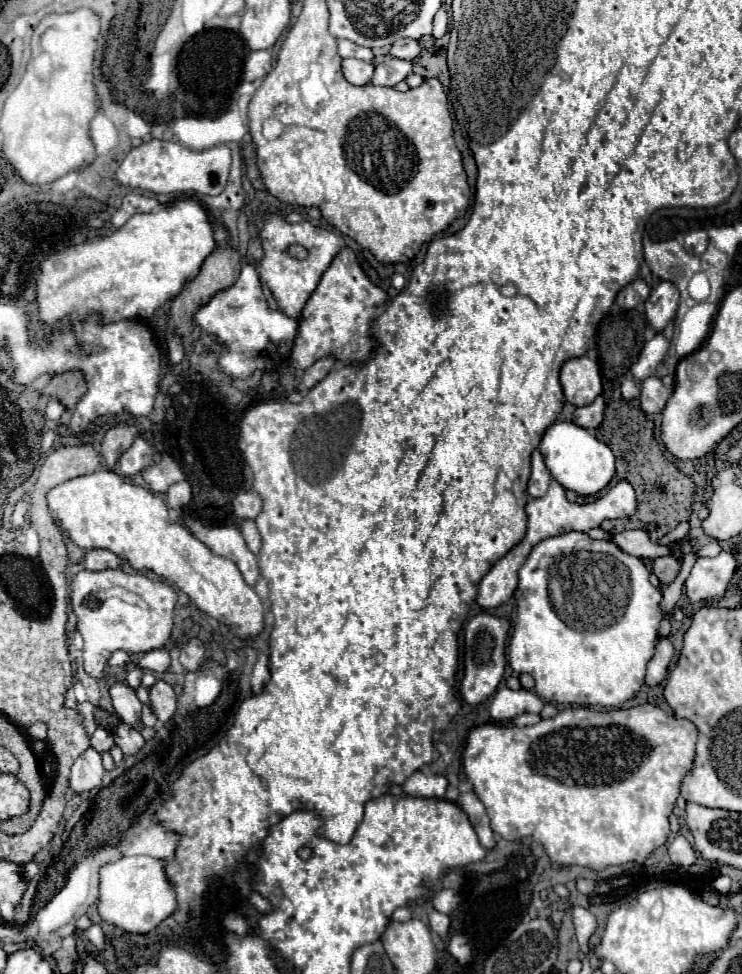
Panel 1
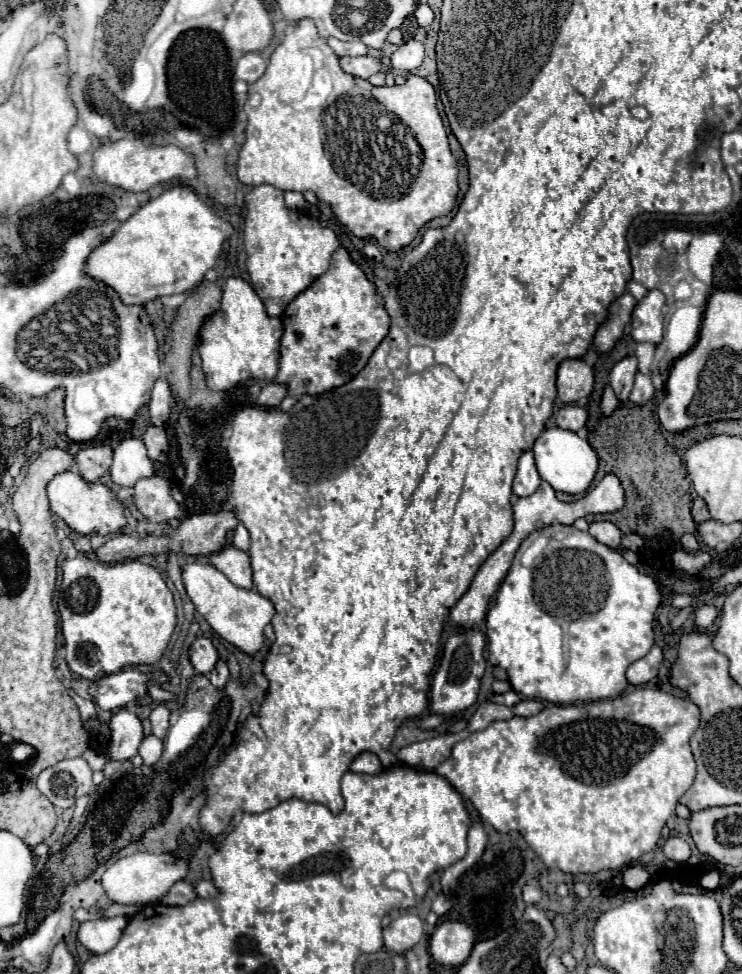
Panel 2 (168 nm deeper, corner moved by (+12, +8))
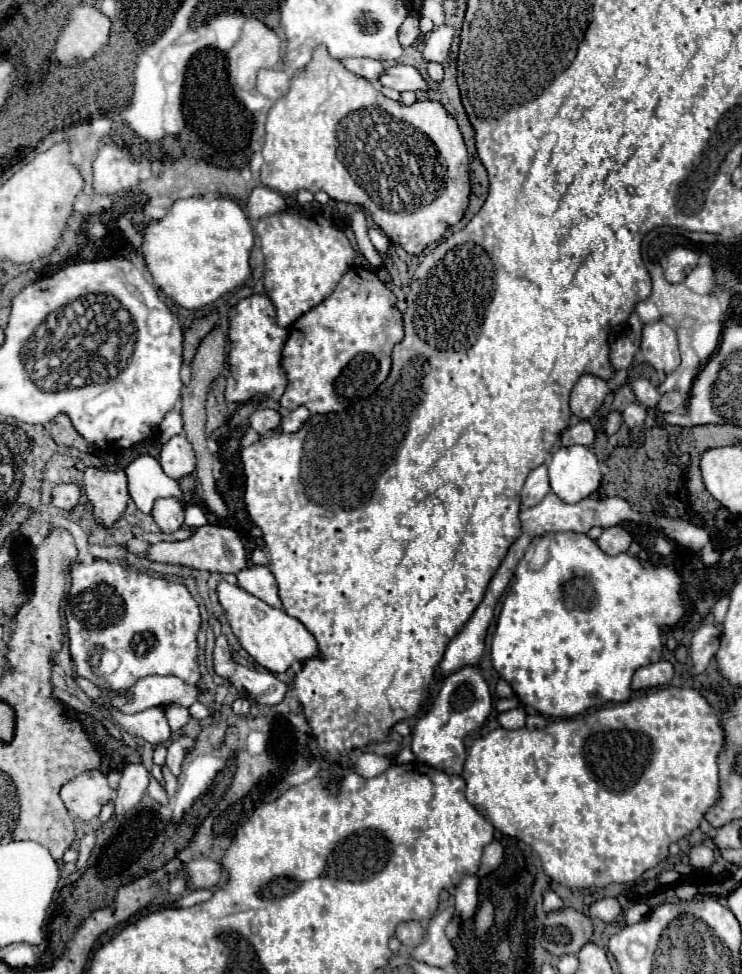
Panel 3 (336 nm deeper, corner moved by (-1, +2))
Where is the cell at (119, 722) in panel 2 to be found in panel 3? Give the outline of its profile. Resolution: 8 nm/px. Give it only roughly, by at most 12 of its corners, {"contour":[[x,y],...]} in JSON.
{"contour":[[143,762],[125,764],[115,814],[131,810],[149,784]]}

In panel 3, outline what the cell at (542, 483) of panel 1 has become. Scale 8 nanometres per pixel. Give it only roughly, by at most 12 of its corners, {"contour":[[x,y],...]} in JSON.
{"contour":[[541,464],[525,480],[521,504],[535,506],[551,486]]}

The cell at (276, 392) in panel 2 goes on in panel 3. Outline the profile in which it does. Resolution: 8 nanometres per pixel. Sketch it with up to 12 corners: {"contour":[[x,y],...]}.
{"contour":[[259,408],[249,418],[257,432],[275,430],[281,414],[273,408]]}

